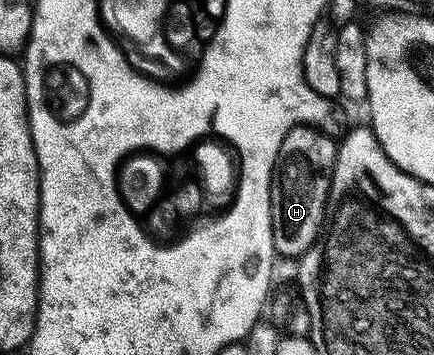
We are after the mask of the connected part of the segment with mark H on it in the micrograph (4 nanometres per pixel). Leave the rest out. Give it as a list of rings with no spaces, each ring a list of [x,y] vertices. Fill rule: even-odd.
[[[313,125],[293,127],[280,145],[270,182],[270,216],[274,249],[279,256],[300,257],[318,238],[326,218],[326,198],[338,148],[325,130]]]

